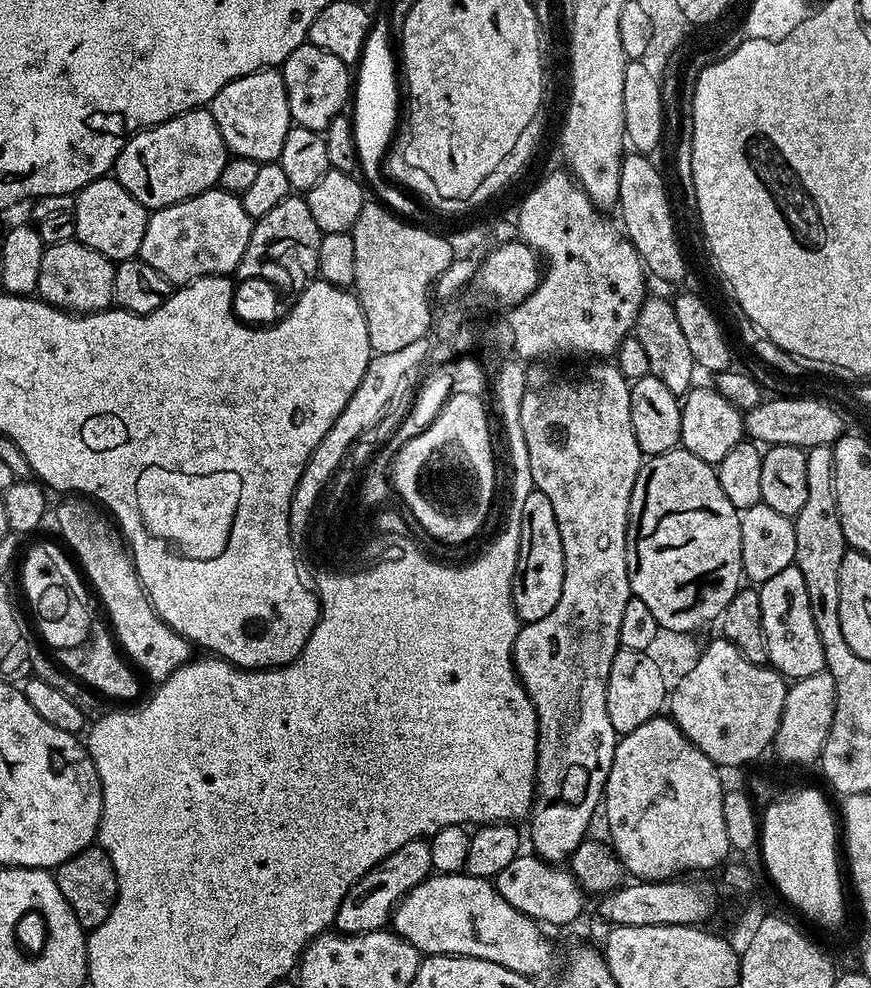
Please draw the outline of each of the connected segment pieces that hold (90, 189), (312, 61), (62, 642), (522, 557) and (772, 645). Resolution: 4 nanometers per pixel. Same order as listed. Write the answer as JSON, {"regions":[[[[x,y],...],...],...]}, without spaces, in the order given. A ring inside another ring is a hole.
{"regions":[[[[105,174],[99,180],[92,180],[75,193],[76,208],[71,209],[76,223],[76,239],[81,244],[98,250],[107,260],[119,262],[139,257],[142,234],[146,234],[146,222],[150,212],[139,204],[111,175]]],[[[305,42],[296,47],[285,58],[282,65],[286,98],[290,106],[293,125],[318,133],[327,130],[330,122],[334,122],[334,118],[345,111],[344,103],[346,105],[349,103],[350,89],[353,87],[354,80],[351,75],[348,77],[348,72],[350,72],[349,65],[344,64],[342,58],[334,58],[334,54],[326,54],[326,50],[318,50],[318,46]]],[[[36,544],[24,560],[24,592],[28,595],[28,604],[32,607],[33,614],[36,615],[36,628],[45,640],[43,643],[49,649],[53,648],[52,650],[81,644],[92,629],[94,619],[93,613],[88,613],[89,589],[77,565],[69,559],[65,549],[57,544]]],[[[534,490],[526,494],[526,502],[522,502],[520,553],[516,563],[516,577],[512,579],[512,605],[524,624],[546,618],[546,614],[558,606],[558,598],[562,598],[563,581],[562,538],[554,518],[554,506],[550,506],[550,498],[546,498],[546,494]]],[[[794,566],[782,570],[759,585],[758,591],[762,630],[766,630],[768,664],[792,682],[825,671],[824,650],[814,624],[814,614],[810,612],[810,594],[806,594],[806,578],[802,578],[802,570]]]]}

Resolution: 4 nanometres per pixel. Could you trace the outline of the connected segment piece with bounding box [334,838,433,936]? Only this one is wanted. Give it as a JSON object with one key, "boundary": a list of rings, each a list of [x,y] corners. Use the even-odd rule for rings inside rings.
{"boundary":[[[421,838],[406,842],[394,854],[390,854],[378,866],[374,866],[342,898],[342,906],[338,906],[335,931],[345,936],[357,936],[363,932],[379,932],[389,923],[390,917],[396,911],[396,905],[400,903],[410,890],[414,890],[416,884],[422,883],[433,875],[430,862],[430,846],[428,840]]]}

